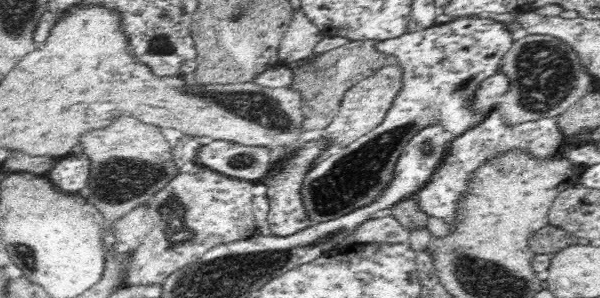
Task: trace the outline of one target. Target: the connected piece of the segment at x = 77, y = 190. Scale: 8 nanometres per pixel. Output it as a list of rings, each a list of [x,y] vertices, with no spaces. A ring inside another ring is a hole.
[[[66,157],[56,163],[48,173],[48,178],[58,190],[67,193],[82,194],[88,183],[90,161],[78,157]]]

